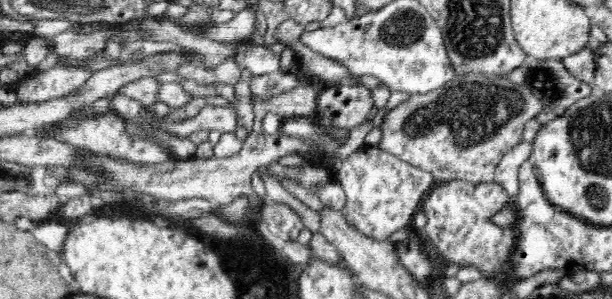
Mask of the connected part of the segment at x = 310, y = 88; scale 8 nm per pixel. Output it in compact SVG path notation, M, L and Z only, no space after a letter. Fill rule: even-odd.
M303 83L287 93L273 94L270 98L252 96L254 124L250 134L261 134L262 120L269 111L282 118L290 117L319 117L316 107L316 99L319 93L313 84Z

